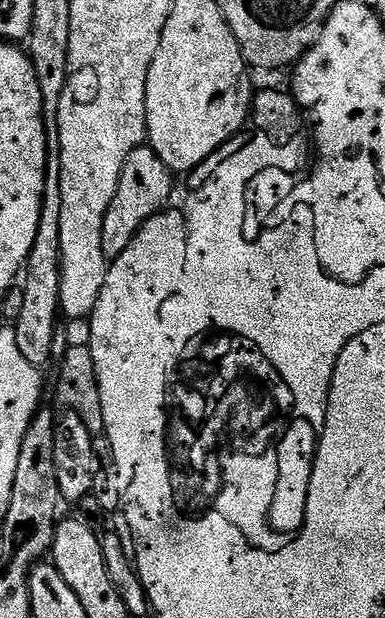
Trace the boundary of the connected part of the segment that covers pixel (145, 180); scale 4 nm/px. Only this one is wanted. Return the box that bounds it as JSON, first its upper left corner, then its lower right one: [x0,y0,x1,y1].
[102,145,174,261]

